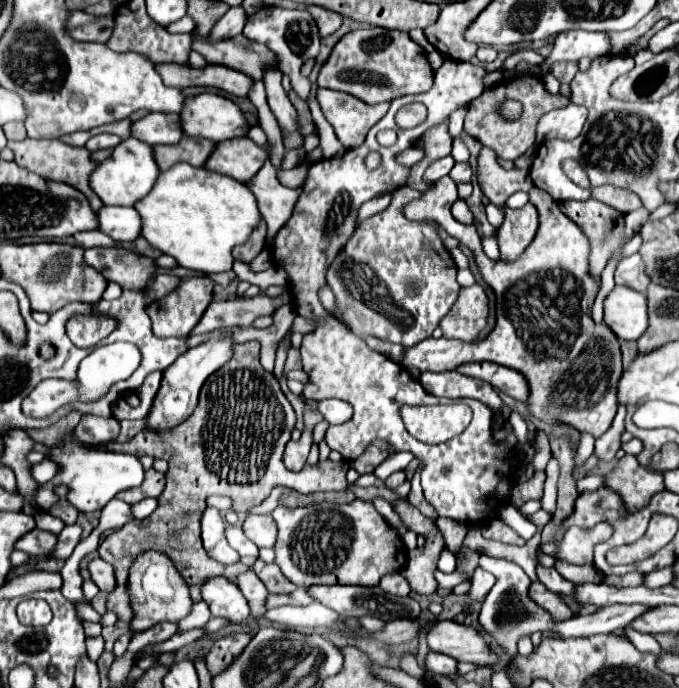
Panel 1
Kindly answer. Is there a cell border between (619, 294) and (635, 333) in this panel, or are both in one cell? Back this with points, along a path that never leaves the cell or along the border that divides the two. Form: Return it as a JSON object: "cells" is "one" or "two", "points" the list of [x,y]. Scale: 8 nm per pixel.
{"cells":"one","points":[[628,314]]}

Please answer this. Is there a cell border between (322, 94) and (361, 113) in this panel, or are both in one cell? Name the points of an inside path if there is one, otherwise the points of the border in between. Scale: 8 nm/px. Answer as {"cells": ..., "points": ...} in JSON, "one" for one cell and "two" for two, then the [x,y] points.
{"cells":"one","points":[[339,112]]}

